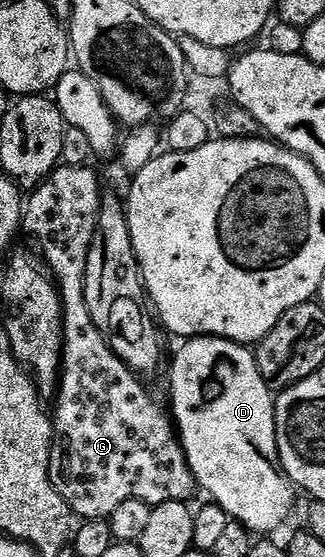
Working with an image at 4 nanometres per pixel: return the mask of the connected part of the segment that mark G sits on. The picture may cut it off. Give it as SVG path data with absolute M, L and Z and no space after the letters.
M65 164L59 165L54 173L41 183L33 191L34 194L29 195L28 201L24 206L22 216L22 230L25 233L30 233L34 237L36 245L42 249L42 254L46 257L46 262L50 265L49 273L52 275L54 282L57 285L58 292L62 298L63 310L63 350L62 350L62 365L61 374L59 376L58 392L56 401L52 406L52 425L54 427L54 445L50 448L50 479L56 488L56 492L60 492L64 496L64 500L70 505L70 509L75 515L82 520L106 520L109 519L112 512L116 512L116 508L120 508L120 504L124 504L124 500L140 500L147 502L152 508L160 504L168 504L169 502L185 502L191 501L190 497L194 493L199 493L200 487L192 468L186 459L186 453L182 447L181 441L176 433L176 427L167 403L162 402L158 398L154 398L154 394L145 386L143 379L134 371L129 370L125 364L110 350L106 339L103 338L100 328L96 328L96 324L92 320L92 316L88 312L88 304L84 296L84 284L86 283L86 261L88 260L88 248L92 244L93 234L97 230L98 213L101 210L101 200L103 191L98 190L98 178L93 174L93 169L90 166L68 166Z

